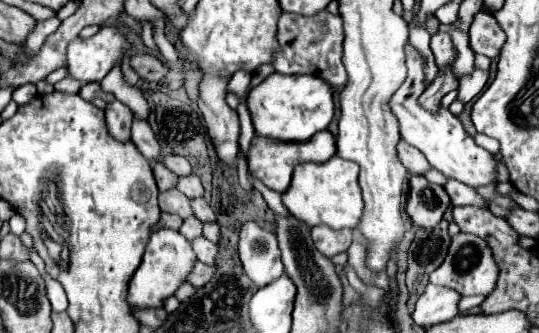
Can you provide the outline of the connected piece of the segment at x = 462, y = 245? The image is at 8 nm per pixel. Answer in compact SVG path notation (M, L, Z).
M455 234L453 242L449 246L449 252L445 256L445 262L429 276L429 282L439 284L439 286L449 286L457 290L461 296L475 296L475 294L491 294L497 282L499 268L493 260L493 254L489 252L489 244L485 240L471 236L471 234Z

